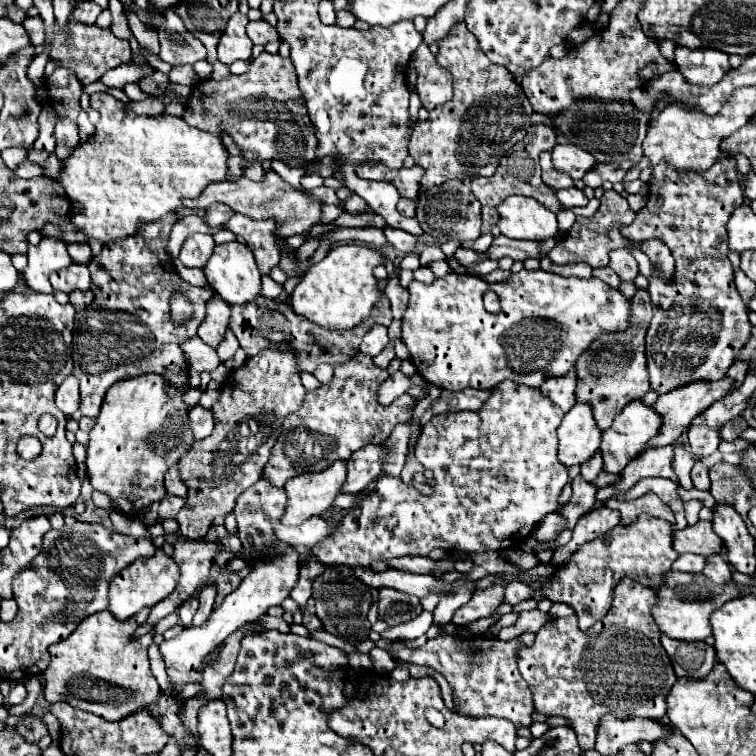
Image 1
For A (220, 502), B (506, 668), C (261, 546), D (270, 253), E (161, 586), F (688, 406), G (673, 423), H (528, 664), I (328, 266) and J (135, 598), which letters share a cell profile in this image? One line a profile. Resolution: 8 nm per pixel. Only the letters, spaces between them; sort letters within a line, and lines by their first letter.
A
B
C
D
E J
F G
H
I

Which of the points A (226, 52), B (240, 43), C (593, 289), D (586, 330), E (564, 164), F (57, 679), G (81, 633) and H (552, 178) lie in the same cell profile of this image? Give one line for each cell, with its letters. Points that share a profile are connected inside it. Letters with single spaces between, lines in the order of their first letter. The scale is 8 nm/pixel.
A B
C D
E
F G
H

